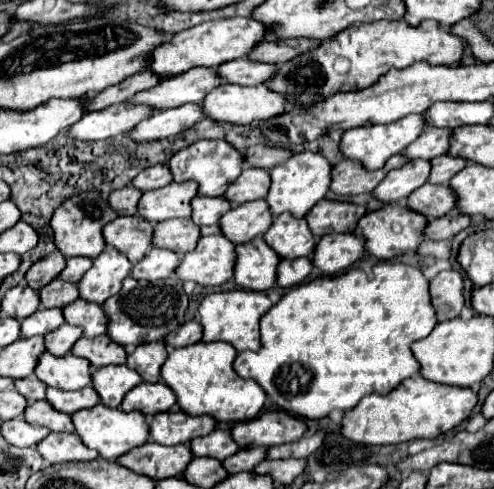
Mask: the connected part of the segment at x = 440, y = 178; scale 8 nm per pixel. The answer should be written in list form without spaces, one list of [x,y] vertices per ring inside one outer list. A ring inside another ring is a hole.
[[[439,156],[435,160],[431,160],[431,174],[427,178],[427,182],[431,184],[447,184],[451,180],[451,176],[455,176],[459,170],[465,168],[465,160],[463,158],[455,158],[455,156]]]

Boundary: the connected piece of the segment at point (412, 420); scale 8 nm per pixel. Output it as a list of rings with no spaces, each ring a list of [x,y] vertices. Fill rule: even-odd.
[[[415,374],[403,380],[403,384],[391,390],[387,396],[379,396],[379,394],[365,396],[355,408],[347,410],[341,420],[341,434],[351,442],[359,442],[367,446],[401,444],[417,438],[433,440],[459,426],[471,414],[475,404],[477,404],[475,390],[435,384]]]

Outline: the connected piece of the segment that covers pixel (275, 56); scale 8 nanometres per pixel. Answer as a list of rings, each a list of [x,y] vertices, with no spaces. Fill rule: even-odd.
[[[265,38],[253,46],[253,50],[249,52],[247,58],[255,60],[255,62],[279,64],[279,62],[293,60],[295,56],[299,56],[299,52],[305,52],[305,50],[311,50],[317,46],[319,46],[319,42],[311,42],[307,38],[287,38],[287,40]]]

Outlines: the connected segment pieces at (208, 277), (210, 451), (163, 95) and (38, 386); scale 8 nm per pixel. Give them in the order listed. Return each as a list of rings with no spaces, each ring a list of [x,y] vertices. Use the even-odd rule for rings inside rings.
[[[223,234],[205,236],[197,242],[193,252],[187,252],[175,274],[179,280],[195,282],[201,286],[219,286],[233,276],[235,244]]]
[[[213,430],[207,436],[195,438],[191,440],[189,448],[195,456],[211,456],[217,460],[225,460],[227,456],[233,456],[239,450],[239,446],[231,440],[231,434],[227,430]]]
[[[191,68],[183,76],[171,76],[171,80],[161,80],[157,86],[137,92],[127,104],[145,104],[153,110],[169,110],[189,102],[203,100],[211,88],[217,88],[223,80],[217,76],[215,68]]]
[[[29,376],[29,378],[23,378],[23,380],[15,380],[15,390],[19,394],[23,394],[29,402],[33,400],[43,400],[45,398],[45,384],[39,382],[37,376]]]

